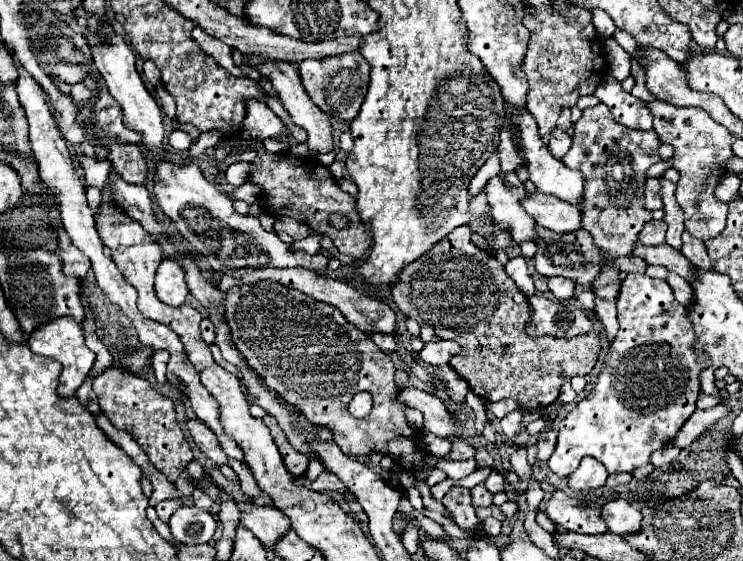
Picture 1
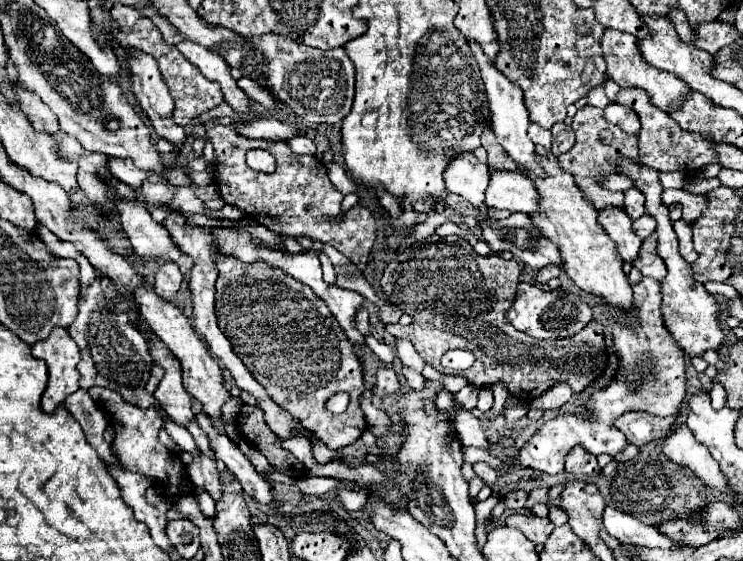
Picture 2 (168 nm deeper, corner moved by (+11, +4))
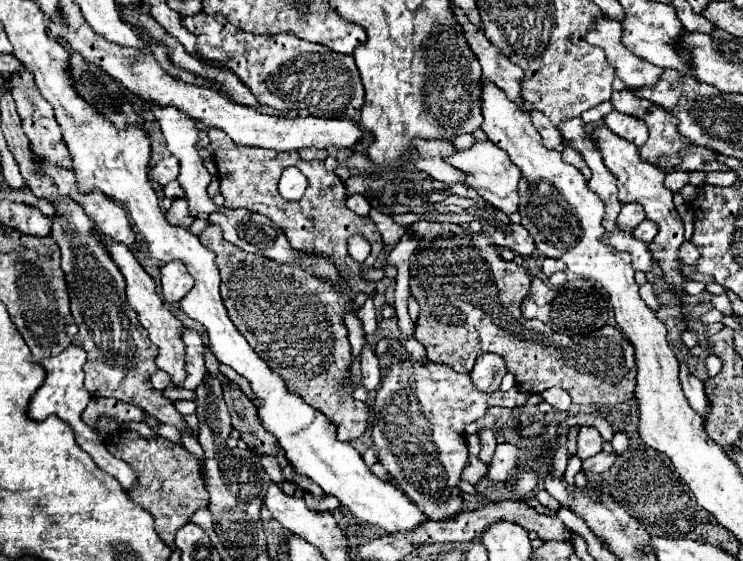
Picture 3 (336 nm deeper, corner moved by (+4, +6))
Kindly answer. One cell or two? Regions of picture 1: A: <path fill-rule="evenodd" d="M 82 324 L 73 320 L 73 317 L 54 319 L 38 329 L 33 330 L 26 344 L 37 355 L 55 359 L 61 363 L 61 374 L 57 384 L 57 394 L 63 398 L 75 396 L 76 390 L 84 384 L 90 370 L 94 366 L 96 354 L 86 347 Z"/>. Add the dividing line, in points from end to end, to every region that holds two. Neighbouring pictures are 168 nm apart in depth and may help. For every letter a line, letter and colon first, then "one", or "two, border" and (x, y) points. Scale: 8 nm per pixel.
A: one

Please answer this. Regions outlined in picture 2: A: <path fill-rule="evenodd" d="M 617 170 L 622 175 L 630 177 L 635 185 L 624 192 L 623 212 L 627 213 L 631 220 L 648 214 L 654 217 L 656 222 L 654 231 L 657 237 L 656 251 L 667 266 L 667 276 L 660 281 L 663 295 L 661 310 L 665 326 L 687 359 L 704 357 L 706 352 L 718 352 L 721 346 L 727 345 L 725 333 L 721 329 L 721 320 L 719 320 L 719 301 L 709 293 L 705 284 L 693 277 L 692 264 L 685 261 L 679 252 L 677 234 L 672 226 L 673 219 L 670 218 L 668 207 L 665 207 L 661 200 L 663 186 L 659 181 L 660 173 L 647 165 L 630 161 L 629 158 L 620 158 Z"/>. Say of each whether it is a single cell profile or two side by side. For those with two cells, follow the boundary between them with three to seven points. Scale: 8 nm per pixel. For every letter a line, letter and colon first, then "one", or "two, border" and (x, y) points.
A: two, border (634, 187), (644, 197), (646, 213)

